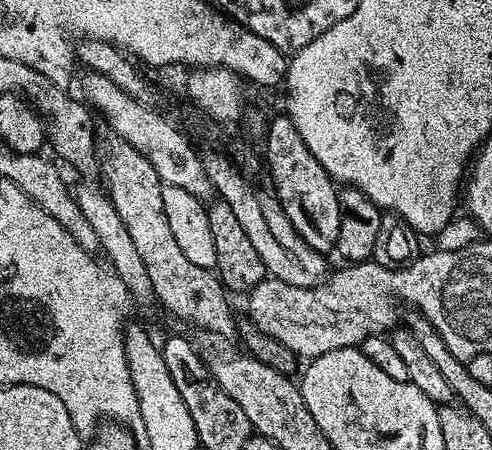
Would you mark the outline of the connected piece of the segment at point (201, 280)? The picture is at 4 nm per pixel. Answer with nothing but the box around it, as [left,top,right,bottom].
[95,135,235,338]

